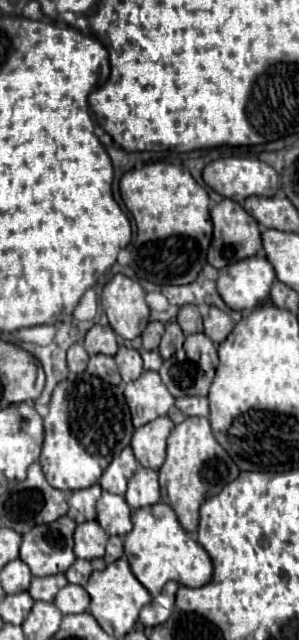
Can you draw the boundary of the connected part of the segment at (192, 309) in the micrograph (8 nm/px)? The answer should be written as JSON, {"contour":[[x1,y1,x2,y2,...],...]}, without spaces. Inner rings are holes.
{"contour":[[181,306,179,314,177,314,177,324,181,326,185,336,203,332,203,322,201,322,197,306]]}

